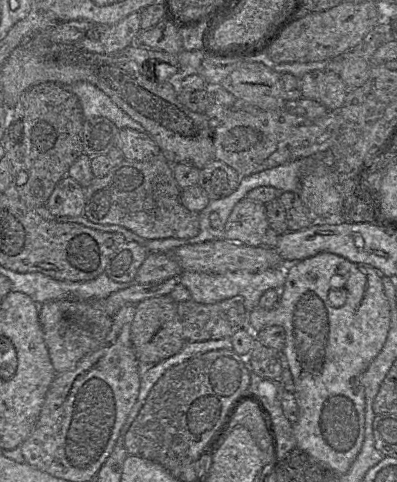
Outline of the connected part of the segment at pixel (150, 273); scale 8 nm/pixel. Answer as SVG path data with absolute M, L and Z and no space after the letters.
M150 252L140 266L135 282L148 284L180 276L182 268L171 253Z

